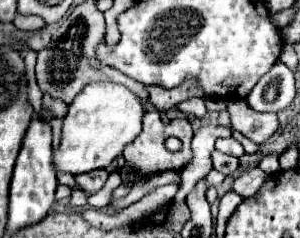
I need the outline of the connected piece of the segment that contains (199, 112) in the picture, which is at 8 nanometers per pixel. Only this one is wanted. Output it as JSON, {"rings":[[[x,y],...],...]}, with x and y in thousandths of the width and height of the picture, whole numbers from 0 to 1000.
{"rings":[[[663,408],[623,416],[623,424],[597,433],[590,458],[610,466],[610,475],[630,475],[630,483],[650,483],[650,492],[663,492],[663,500],[690,475],[690,458],[683,458],[683,416],[663,416]]]}

